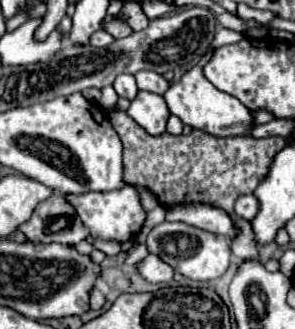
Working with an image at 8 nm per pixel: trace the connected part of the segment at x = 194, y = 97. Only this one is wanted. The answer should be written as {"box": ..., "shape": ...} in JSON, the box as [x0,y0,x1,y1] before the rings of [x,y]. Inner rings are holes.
{"box":[166,50,254,138],"shape":[[[214,50],[207,51],[190,72],[186,72],[178,82],[172,82],[172,86],[166,90],[168,110],[172,114],[176,114],[184,124],[204,130],[204,132],[218,136],[218,138],[248,136],[254,128],[254,112],[250,112],[250,108],[246,108],[236,96],[230,96],[230,94],[214,88],[204,78],[202,68],[211,59],[213,52]]]}

